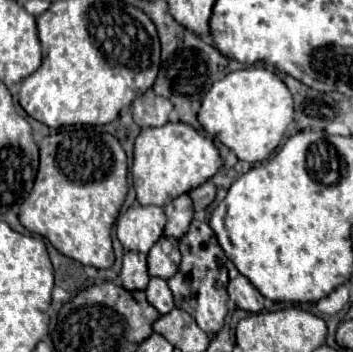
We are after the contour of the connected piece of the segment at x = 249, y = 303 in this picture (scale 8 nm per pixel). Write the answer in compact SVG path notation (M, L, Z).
M238 275L230 281L228 295L238 309L244 309L248 313L260 313L264 309L264 297L254 289L254 285L244 275Z

